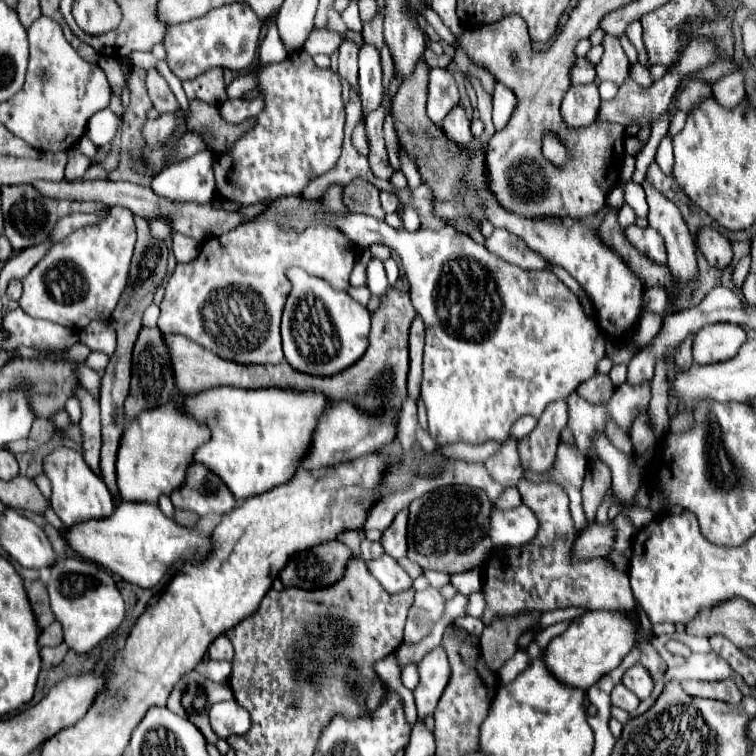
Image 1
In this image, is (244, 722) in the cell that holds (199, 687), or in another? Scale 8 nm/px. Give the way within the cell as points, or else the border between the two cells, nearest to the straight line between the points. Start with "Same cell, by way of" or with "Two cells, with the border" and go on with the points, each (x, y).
Two cells, with the border (221, 738), (212, 729), (211, 723), (209, 722), (209, 708), (212, 707), (214, 703), (229, 700), (229, 698), (232, 697)

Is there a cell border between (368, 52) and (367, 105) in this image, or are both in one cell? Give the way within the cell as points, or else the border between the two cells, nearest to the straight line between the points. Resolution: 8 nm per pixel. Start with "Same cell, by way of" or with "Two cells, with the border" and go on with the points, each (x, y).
Same cell, by way of (366, 87)

